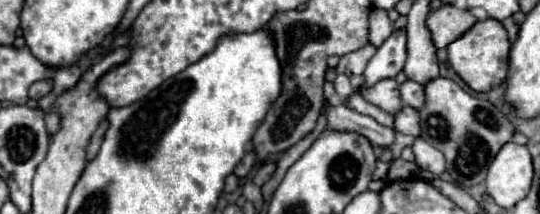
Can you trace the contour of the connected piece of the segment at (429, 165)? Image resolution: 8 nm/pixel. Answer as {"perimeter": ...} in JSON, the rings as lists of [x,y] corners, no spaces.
{"perimeter":[[[417,138],[411,148],[413,148],[415,162],[419,164],[419,168],[423,168],[423,170],[427,170],[431,174],[445,172],[445,156],[437,148],[433,148],[427,140]]]}

